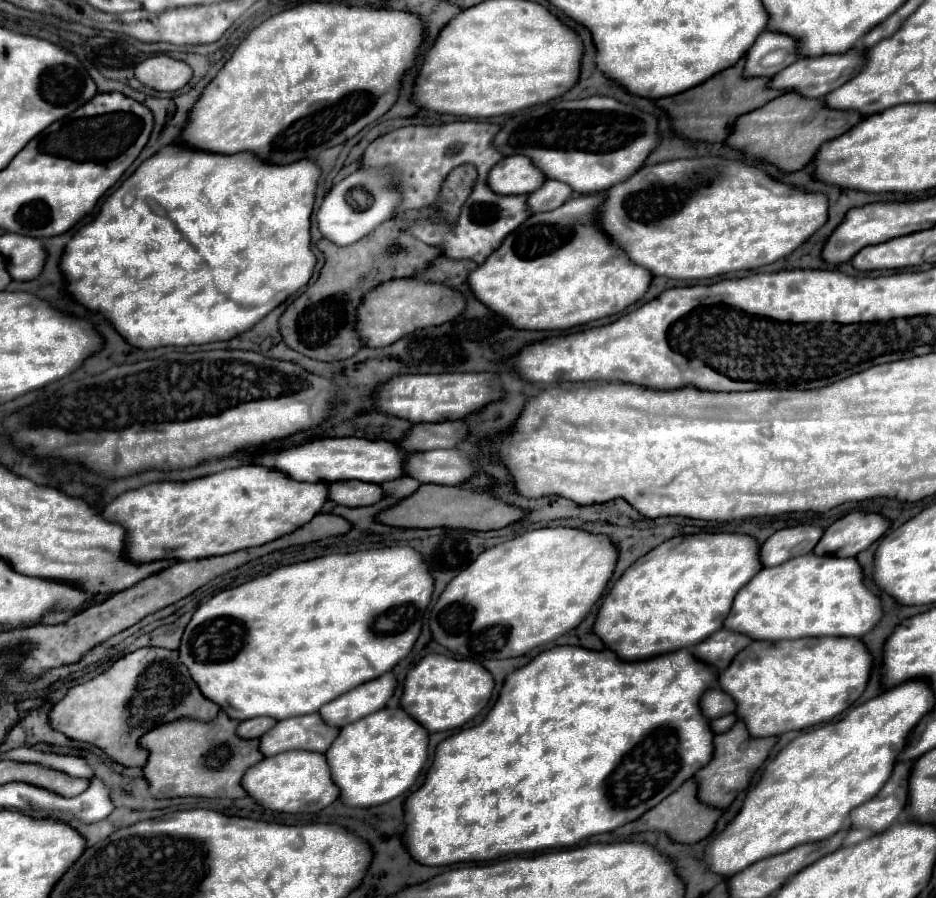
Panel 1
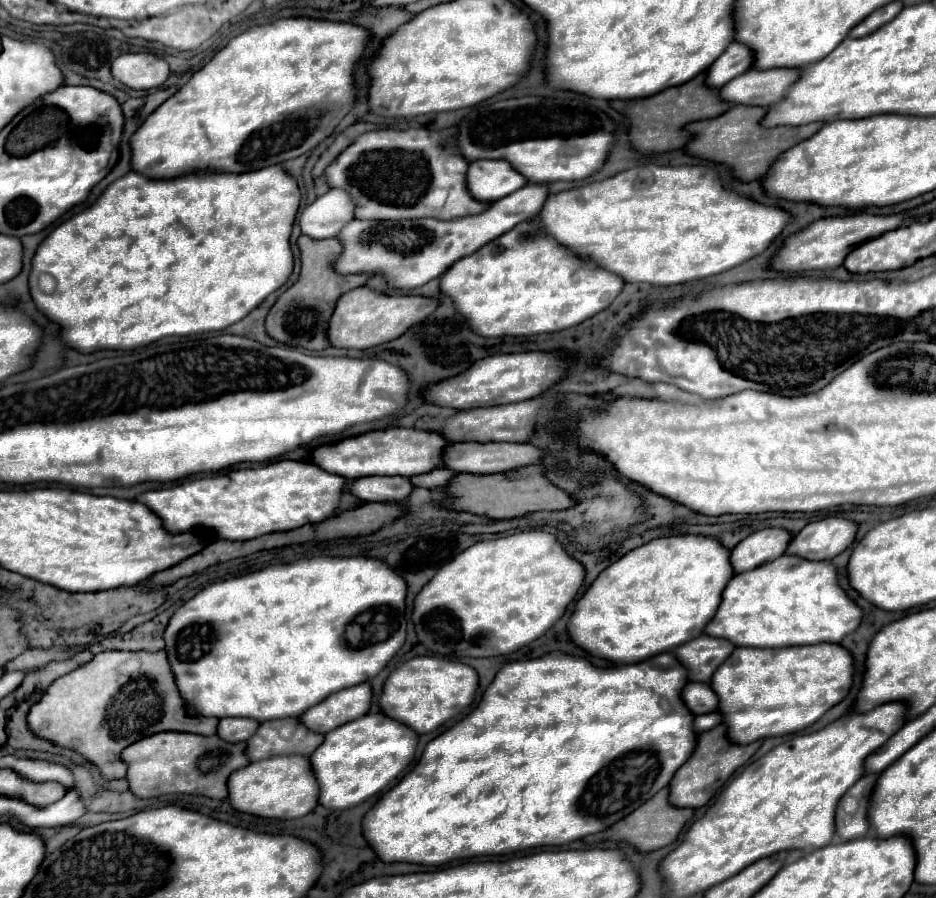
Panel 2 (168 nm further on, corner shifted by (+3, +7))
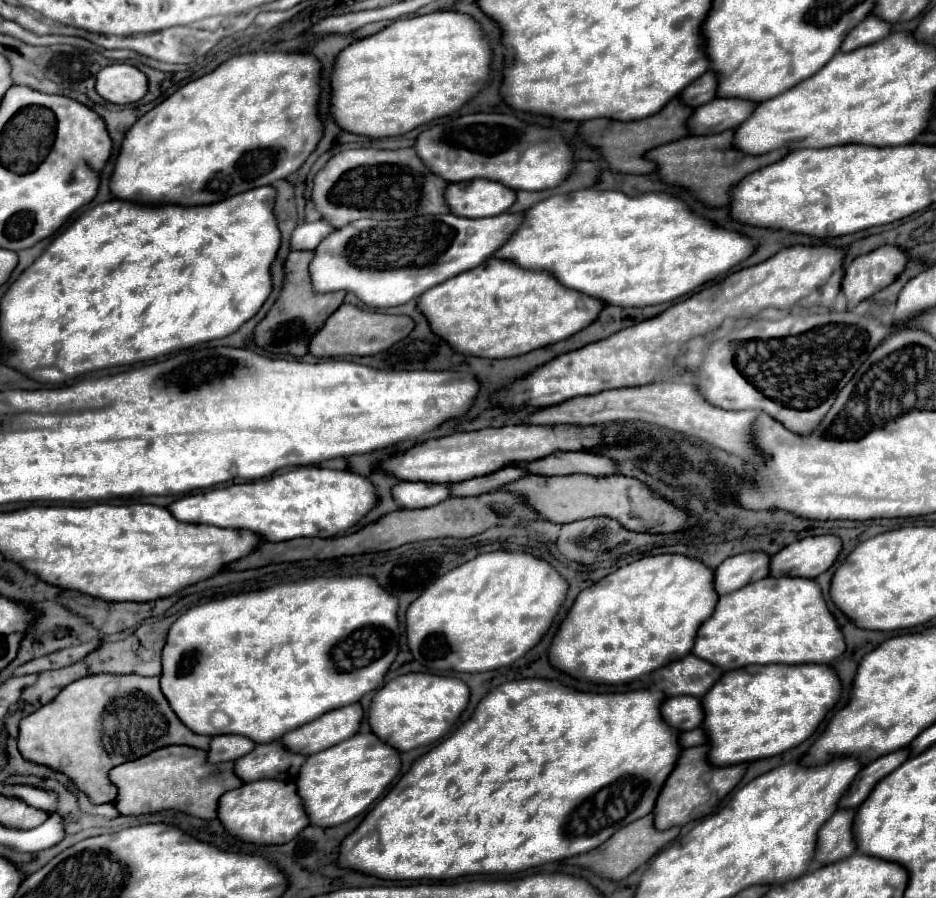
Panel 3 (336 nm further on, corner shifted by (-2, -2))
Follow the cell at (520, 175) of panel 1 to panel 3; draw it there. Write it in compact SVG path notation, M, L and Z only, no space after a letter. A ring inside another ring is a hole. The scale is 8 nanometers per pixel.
M464 181L446 189L446 203L460 217L494 217L508 211L514 201L516 193L498 181Z

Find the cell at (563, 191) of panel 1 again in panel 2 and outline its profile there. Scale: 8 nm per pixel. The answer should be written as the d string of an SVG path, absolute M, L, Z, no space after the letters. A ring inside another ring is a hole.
M527 184L521 190L499 198L491 202L481 214L477 216L461 216L461 218L451 218L451 220L437 220L437 218L417 218L417 220L359 220L353 218L349 220L343 230L337 234L337 240L341 242L343 250L341 254L333 260L333 270L337 274L377 274L387 280L391 288L397 290L413 290L423 284L427 284L433 278L439 278L451 264L457 260L477 252L481 246L489 244L491 240L499 238L501 234L509 232L515 228L519 222L531 220L539 210L541 204L545 202L545 196L549 196L547 186L541 184Z

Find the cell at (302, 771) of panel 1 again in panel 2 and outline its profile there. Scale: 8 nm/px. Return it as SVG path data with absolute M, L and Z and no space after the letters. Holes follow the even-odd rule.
M275 756L251 762L229 776L227 790L229 802L237 812L259 818L293 820L309 814L317 806L317 782L313 780L313 772L309 772L309 760L305 756Z

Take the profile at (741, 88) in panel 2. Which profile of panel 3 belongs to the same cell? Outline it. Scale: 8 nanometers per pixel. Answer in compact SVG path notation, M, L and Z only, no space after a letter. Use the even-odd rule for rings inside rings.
M716 97L714 101L694 109L692 117L688 119L688 129L692 135L710 135L734 129L754 113L756 105L758 103L750 99Z

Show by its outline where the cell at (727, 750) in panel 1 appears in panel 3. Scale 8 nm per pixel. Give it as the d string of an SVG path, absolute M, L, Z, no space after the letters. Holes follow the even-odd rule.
M700 745L700 747L690 747L690 749L682 751L682 755L680 755L672 775L666 779L664 789L654 807L656 829L670 829L674 825L682 827L690 821L700 819L702 815L712 813L718 807L718 801L722 801L744 777L748 763L724 765L724 767L712 765L708 761L708 749L710 749L710 745Z

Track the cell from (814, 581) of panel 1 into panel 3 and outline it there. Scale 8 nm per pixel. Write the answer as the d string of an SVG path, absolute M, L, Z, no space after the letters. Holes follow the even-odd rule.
M766 577L762 581L738 589L738 593L728 593L726 597L720 597L712 617L702 623L692 649L694 655L722 667L724 671L732 671L754 663L830 663L844 651L846 643L840 625L826 607L820 585L808 577Z

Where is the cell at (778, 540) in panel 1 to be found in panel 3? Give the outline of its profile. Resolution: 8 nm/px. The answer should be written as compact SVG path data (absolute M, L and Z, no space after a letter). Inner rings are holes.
M748 551L728 557L714 571L714 587L718 595L732 593L750 581L770 575L770 555L764 551Z

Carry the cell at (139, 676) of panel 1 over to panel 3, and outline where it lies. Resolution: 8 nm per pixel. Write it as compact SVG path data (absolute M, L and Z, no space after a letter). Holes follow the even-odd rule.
M96 673L78 679L66 685L52 703L20 721L18 751L34 763L66 773L92 803L114 801L118 789L108 779L112 767L166 745L190 745L204 751L210 747L210 735L198 735L182 725L160 691L158 681L160 677L142 677L136 673Z

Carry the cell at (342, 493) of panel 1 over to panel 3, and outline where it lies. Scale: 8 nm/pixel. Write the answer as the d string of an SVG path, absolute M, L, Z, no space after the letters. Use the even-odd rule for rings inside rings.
M402 481L392 487L392 497L402 509L422 509L422 507L432 507L444 501L446 497L450 497L450 493L448 493L448 485Z

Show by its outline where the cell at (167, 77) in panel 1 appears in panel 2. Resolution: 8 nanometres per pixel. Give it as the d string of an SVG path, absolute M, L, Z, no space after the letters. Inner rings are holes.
M123 54L113 60L111 74L133 90L149 90L167 80L169 66L153 54Z

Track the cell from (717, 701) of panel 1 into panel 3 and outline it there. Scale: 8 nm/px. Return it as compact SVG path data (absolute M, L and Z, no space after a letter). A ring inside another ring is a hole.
M668 697L662 703L662 717L668 725L690 731L704 723L704 709L698 697Z

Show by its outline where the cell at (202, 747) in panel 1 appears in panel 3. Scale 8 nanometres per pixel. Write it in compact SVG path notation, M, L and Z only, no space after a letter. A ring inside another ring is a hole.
M168 745L146 757L122 763L110 771L110 781L118 787L116 807L122 815L180 809L202 819L216 819L222 793L242 785L242 779L234 773L234 761L210 763L206 751L186 745Z

